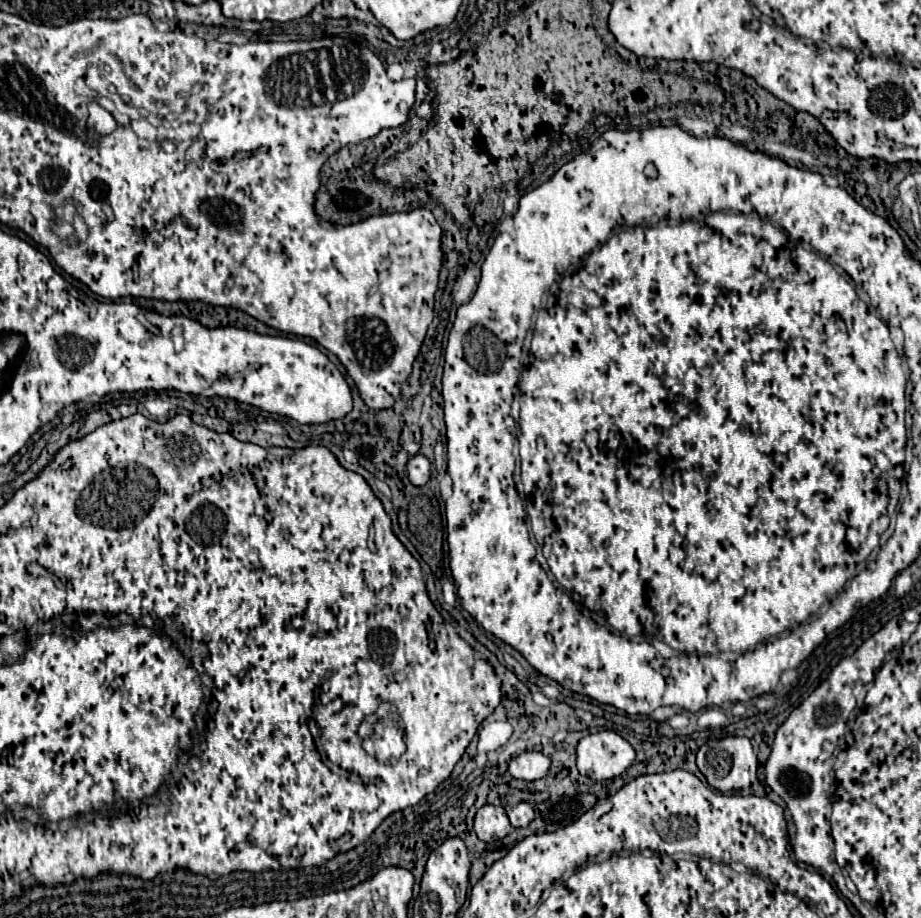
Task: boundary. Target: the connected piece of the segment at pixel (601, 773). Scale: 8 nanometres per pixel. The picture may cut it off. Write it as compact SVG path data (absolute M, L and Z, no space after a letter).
M612 730L596 732L578 742L578 770L592 780L624 774L636 758L634 748Z

